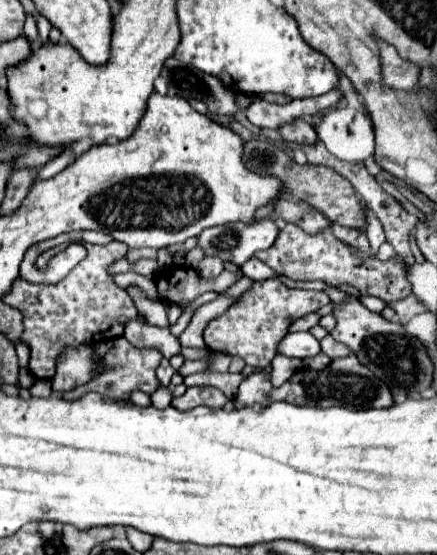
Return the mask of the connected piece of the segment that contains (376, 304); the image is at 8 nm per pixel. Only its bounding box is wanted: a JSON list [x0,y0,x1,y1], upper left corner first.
[360,295,387,313]

